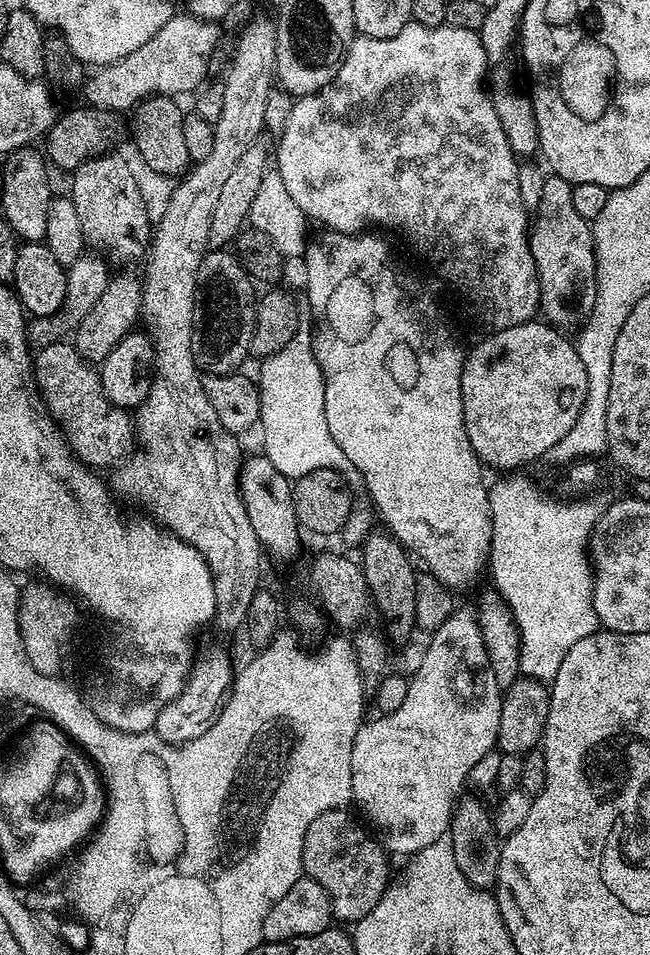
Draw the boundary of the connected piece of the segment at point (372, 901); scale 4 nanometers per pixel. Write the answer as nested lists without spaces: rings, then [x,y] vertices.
[[[330,808],[310,822],[304,839],[304,872],[326,890],[337,921],[355,922],[378,903],[385,891],[390,856],[379,839],[371,840],[346,813]]]

